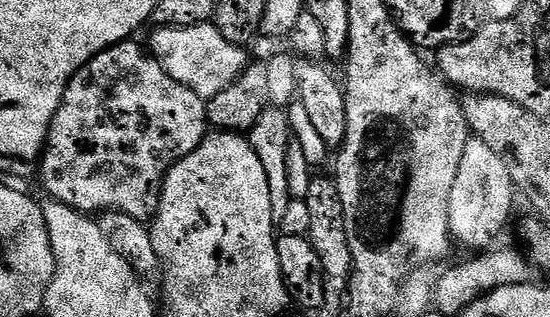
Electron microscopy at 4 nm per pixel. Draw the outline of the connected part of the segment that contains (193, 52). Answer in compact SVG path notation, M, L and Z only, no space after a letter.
M215 22L199 23L193 27L160 25L155 30L152 35L152 47L150 46L151 54L164 64L166 73L170 73L174 81L186 85L205 101L222 93L222 89L233 83L250 62L250 56L244 52L247 50L241 44L226 41L226 37L218 33Z

